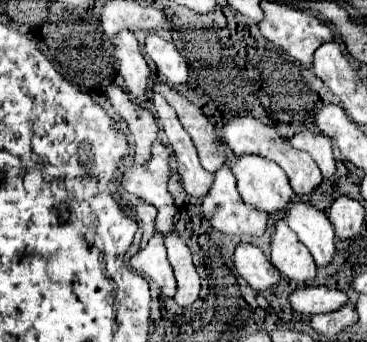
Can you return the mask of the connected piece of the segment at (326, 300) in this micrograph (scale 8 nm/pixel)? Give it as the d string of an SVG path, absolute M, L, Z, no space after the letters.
M298 286L288 294L288 302L296 312L310 316L338 310L348 302L348 296L346 292L328 286Z

